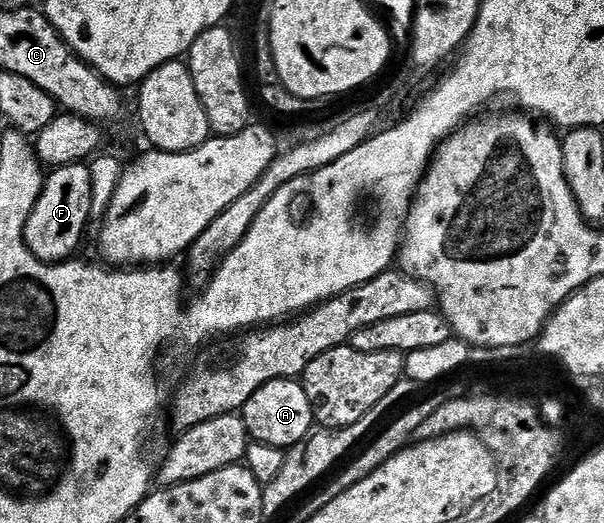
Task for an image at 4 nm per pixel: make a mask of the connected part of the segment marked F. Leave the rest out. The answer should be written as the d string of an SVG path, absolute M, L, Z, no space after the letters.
M86 163L66 164L64 168L56 168L44 179L41 198L37 198L37 206L29 214L29 222L25 226L23 241L33 250L37 258L46 264L66 262L76 255L79 243L87 232L87 223L93 217L93 186L91 185L91 169Z

